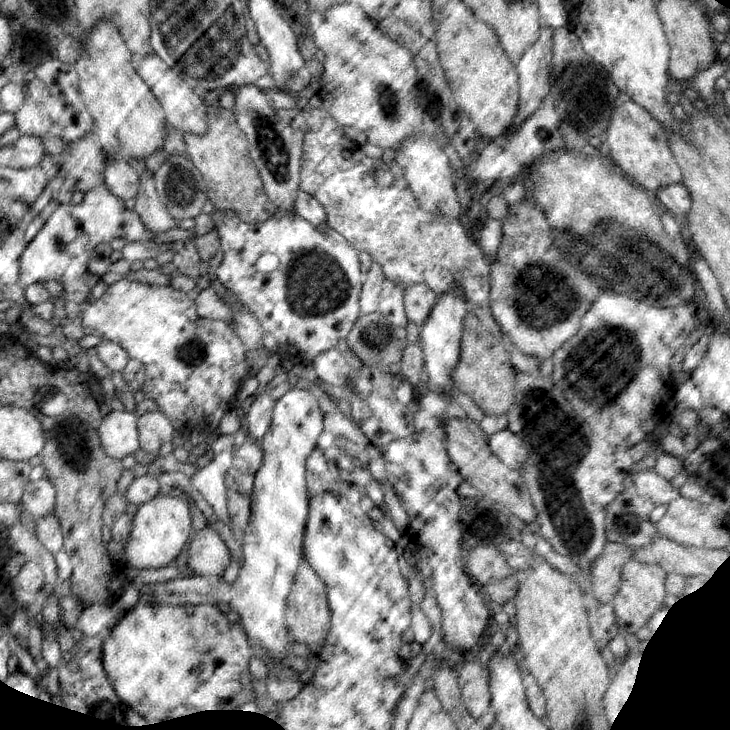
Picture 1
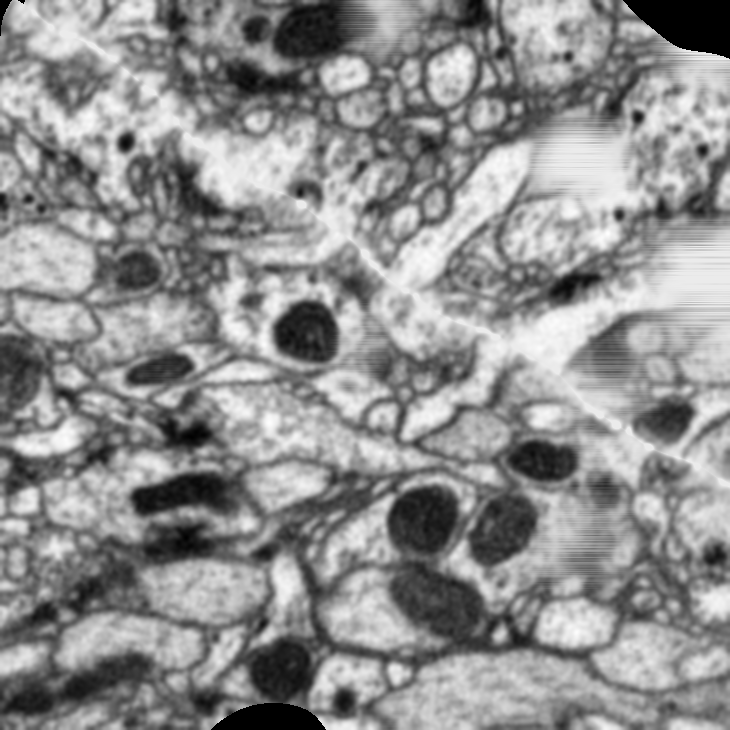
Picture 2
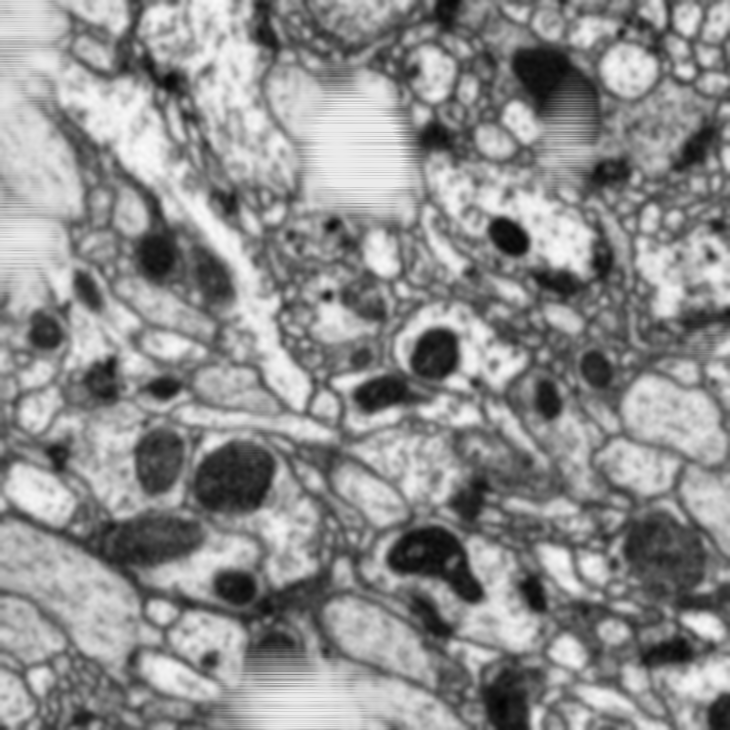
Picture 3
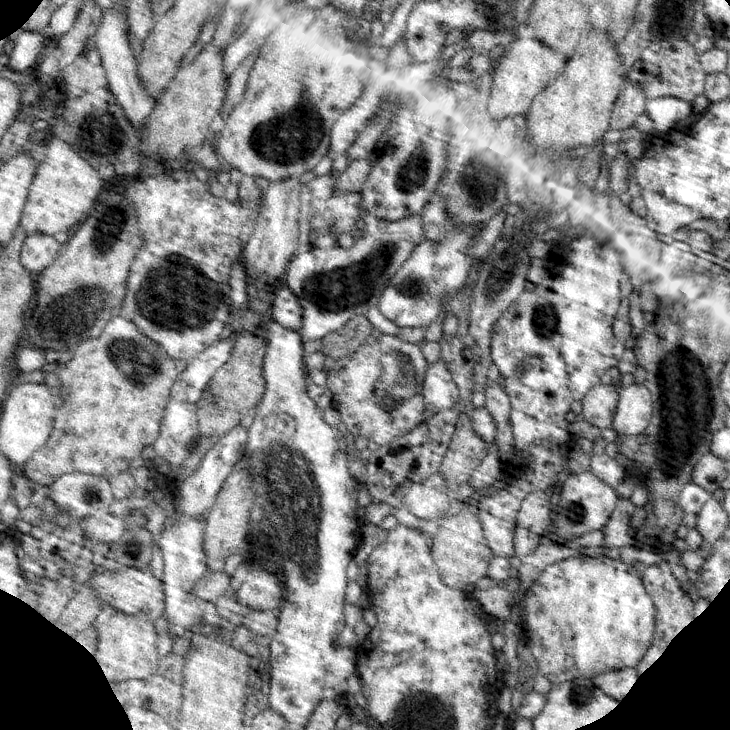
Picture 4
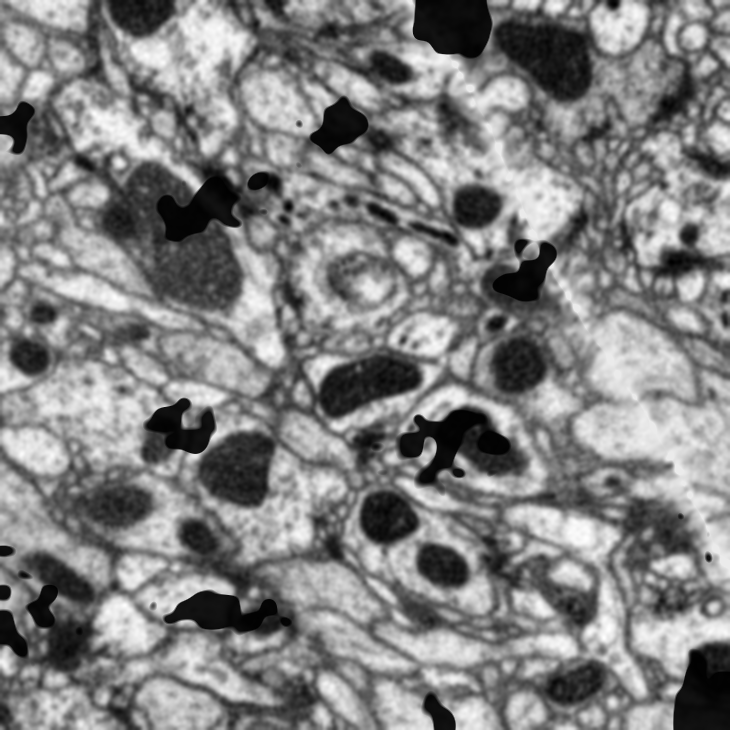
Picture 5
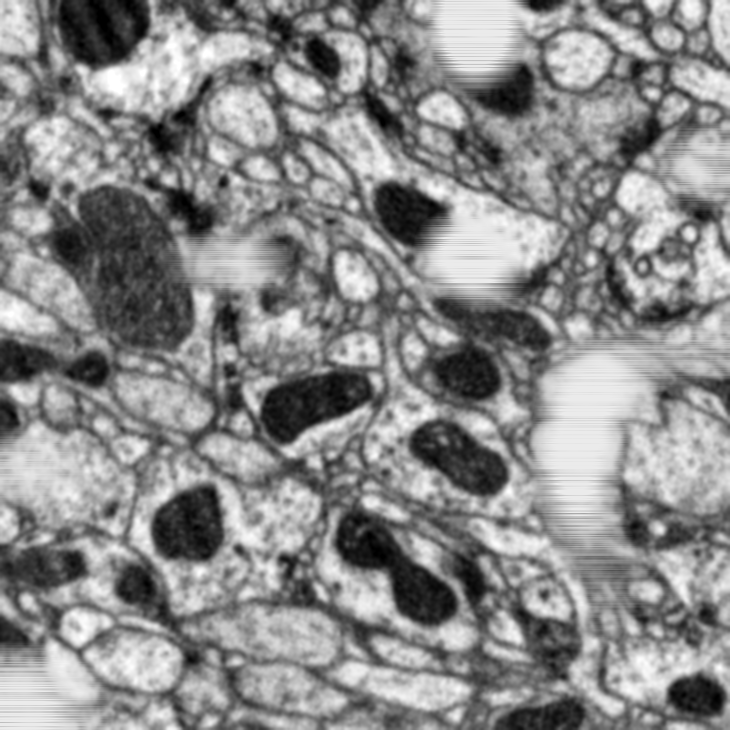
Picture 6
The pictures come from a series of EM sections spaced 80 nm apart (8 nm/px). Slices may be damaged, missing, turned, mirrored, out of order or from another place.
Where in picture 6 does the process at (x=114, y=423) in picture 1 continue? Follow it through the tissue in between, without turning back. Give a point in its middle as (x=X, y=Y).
(x=443, y=109)

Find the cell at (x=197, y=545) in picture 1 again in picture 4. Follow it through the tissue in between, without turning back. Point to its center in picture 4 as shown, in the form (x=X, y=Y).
(x=534, y=520)

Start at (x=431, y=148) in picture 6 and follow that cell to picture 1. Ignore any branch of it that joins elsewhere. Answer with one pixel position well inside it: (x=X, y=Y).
(x=155, y=435)

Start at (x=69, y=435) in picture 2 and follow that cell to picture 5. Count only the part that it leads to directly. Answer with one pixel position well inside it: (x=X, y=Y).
(x=427, y=495)

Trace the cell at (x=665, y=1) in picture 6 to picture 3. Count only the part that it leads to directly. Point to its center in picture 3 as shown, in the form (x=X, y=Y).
(x=718, y=21)

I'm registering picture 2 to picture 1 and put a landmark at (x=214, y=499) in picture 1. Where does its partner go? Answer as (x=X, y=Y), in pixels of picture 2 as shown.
(x=448, y=136)

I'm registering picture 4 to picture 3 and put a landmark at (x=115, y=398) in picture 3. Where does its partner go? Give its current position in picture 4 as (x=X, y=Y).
(x=148, y=450)

